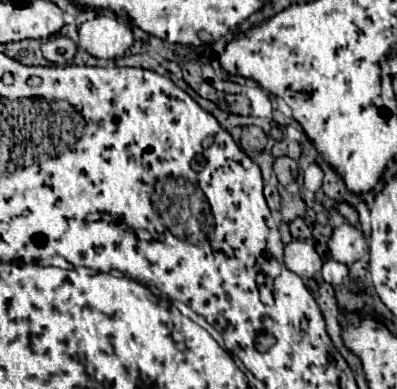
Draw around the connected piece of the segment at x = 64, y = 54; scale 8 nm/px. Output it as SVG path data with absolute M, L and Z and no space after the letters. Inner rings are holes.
M55 37L41 45L43 57L55 65L69 65L77 53L77 45L69 37Z

